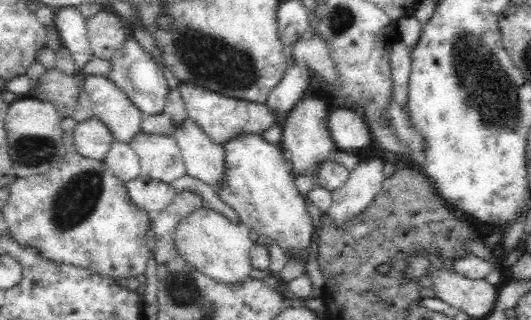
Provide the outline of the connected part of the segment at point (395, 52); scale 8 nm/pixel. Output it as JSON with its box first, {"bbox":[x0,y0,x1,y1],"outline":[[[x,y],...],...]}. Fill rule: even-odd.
{"bbox":[389,42,411,107],"outline":[[[396,42],[389,51],[389,68],[392,80],[392,96],[405,107],[408,99],[411,51],[405,43]]]}

